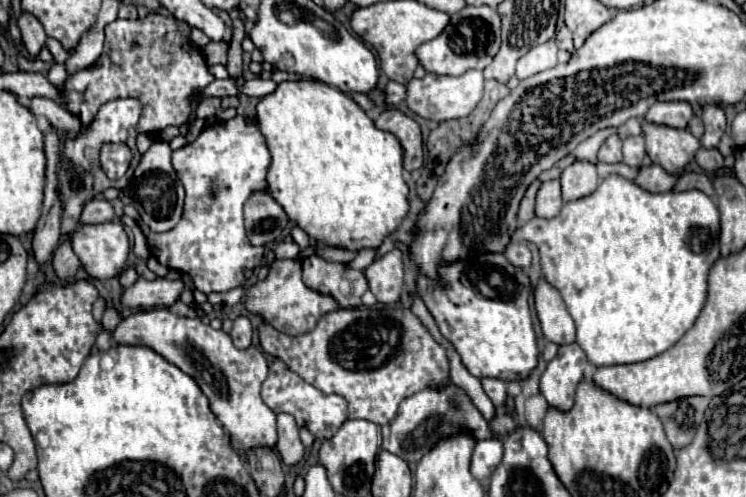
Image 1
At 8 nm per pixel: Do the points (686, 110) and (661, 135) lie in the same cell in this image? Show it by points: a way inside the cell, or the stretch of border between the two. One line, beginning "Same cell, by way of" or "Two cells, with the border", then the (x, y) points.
Two cells, with the border (644, 119), (647, 122), (653, 122), (653, 124), (662, 124), (672, 126), (675, 128), (686, 129)

